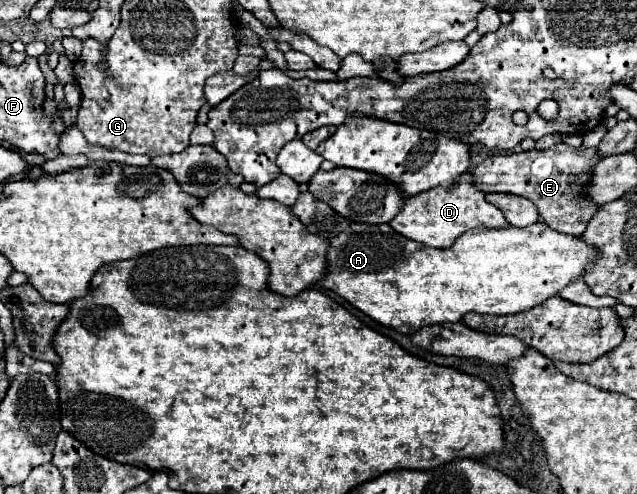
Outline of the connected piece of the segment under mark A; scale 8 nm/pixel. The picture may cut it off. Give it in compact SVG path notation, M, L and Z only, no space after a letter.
M535 222L527 228L473 228L461 234L455 244L445 250L417 244L397 234L389 224L351 224L329 240L327 274L317 284L339 294L377 324L393 328L401 334L413 334L421 326L457 322L467 312L517 314L531 310L547 298L557 296L569 282L581 278L585 266L595 258L597 250L587 246L581 238L559 234L545 226L545 222Z

